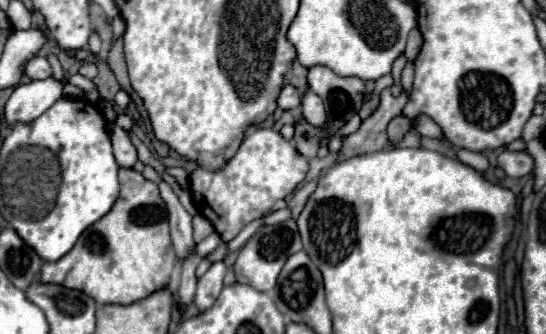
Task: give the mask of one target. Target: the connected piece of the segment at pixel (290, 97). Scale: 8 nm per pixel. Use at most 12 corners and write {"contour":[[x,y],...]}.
{"contour":[[290,84],[278,96],[278,106],[294,110],[300,104],[298,90]]}

